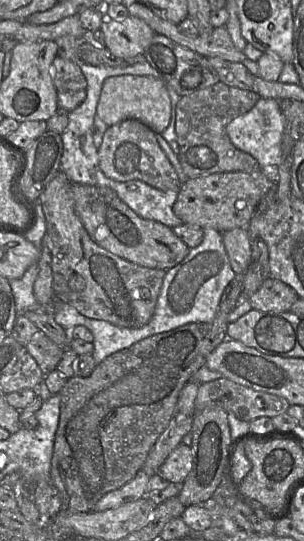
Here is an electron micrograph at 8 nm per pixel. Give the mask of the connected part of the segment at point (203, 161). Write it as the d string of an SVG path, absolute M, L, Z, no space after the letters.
M218 82L182 96L176 106L175 131L179 146L178 159L186 178L214 173L253 172L260 169L248 153L237 149L229 140L225 127L234 118L251 110L260 99L256 93Z

